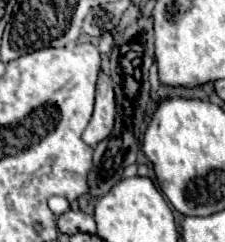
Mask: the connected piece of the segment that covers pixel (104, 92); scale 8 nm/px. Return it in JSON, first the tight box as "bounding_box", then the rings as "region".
{"bounding_box":[83,70,115,146],"region":[[[103,70],[99,72],[99,80],[97,80],[97,94],[95,94],[95,110],[93,116],[83,132],[83,142],[89,146],[95,146],[97,142],[101,142],[103,138],[107,138],[107,134],[111,134],[111,126],[115,122],[115,96],[113,96],[113,86],[111,86],[111,78],[109,74],[105,74]]]}

